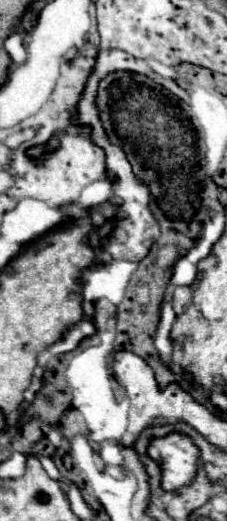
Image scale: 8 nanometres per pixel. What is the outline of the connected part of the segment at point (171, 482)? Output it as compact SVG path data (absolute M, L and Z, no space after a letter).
M170 434L162 440L152 440L148 454L162 464L162 486L166 492L174 492L194 480L198 468L198 448L188 436Z

